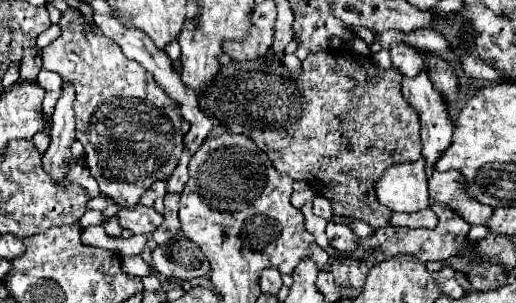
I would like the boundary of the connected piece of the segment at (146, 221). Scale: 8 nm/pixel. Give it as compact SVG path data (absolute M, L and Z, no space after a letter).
M134 205L132 209L120 209L116 217L122 229L130 229L132 233L144 233L144 235L150 235L152 229L156 229L162 223L160 213L142 205Z

